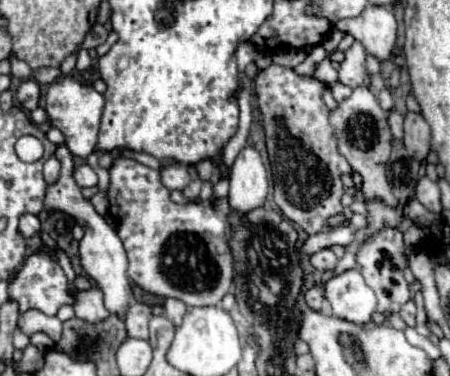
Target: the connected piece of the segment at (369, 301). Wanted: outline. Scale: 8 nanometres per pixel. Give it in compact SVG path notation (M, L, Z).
M358 269L344 271L326 281L326 299L332 305L332 313L352 323L382 323L384 317L374 311L376 295L364 283Z

